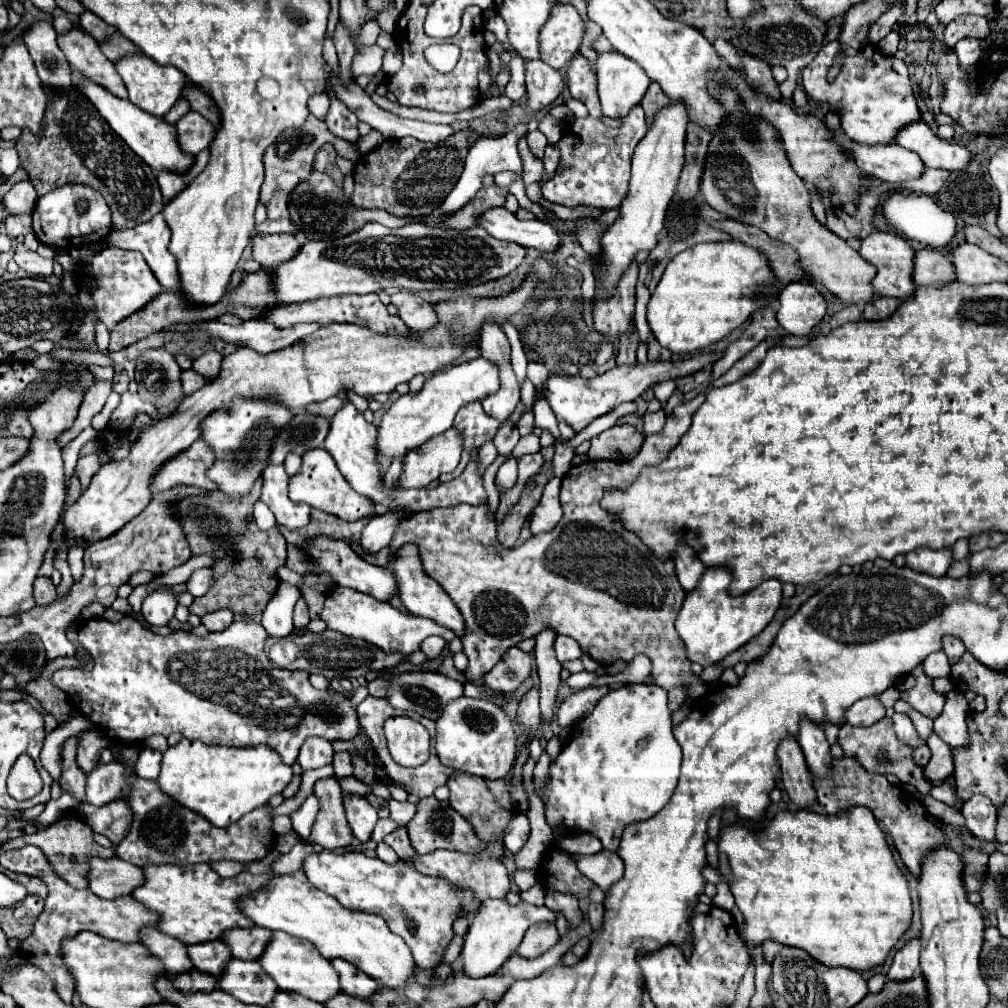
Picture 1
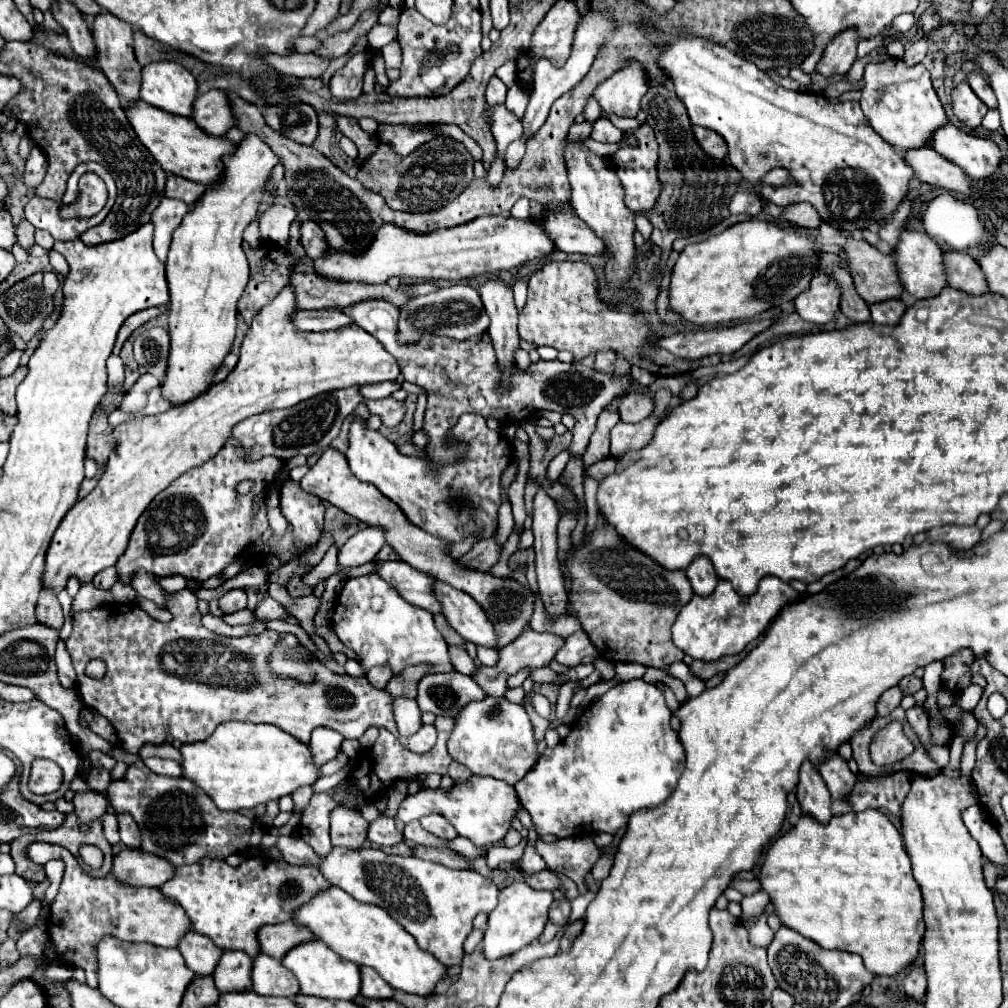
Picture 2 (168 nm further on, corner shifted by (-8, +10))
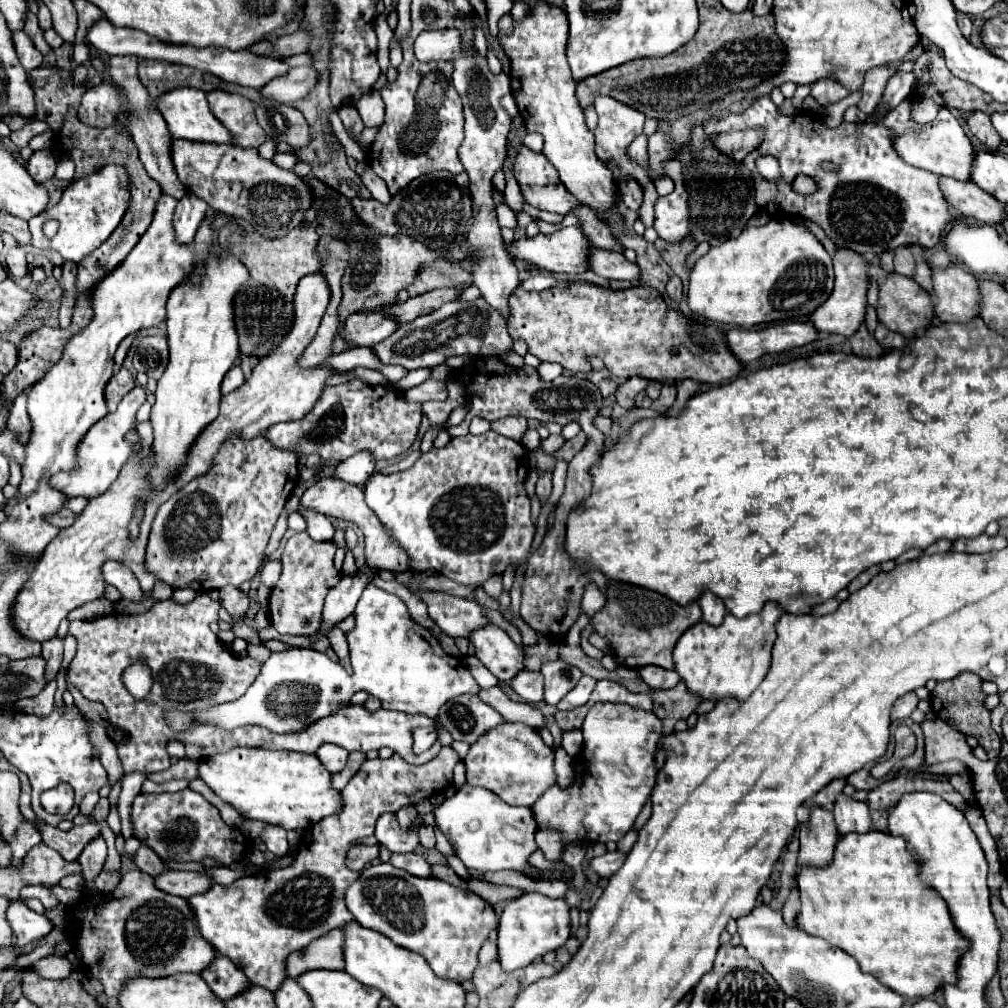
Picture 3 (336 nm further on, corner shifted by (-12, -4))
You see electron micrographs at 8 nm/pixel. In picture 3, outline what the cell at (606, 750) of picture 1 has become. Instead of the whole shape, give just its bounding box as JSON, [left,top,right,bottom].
[531,704,665,848]

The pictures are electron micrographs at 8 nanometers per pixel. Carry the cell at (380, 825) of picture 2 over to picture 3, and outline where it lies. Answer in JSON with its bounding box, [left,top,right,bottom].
[389,852,431,878]

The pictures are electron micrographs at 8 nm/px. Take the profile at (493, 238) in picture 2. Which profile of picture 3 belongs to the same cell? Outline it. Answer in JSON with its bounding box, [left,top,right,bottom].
[503,226,589,274]

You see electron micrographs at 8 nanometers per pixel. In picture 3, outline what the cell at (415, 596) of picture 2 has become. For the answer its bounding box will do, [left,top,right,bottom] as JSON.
[415,590,489,638]

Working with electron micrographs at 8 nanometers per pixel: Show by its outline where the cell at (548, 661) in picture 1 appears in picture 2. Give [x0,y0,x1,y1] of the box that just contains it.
[533,488,567,616]

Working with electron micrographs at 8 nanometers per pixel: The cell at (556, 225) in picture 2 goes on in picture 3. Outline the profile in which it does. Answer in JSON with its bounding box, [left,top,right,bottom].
[587,246,639,280]

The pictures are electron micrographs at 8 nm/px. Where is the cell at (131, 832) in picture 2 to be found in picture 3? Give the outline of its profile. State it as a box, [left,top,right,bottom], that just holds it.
[133,844,165,876]

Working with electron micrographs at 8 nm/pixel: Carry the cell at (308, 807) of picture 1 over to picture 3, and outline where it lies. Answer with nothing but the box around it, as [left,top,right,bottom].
[187,746,459,992]

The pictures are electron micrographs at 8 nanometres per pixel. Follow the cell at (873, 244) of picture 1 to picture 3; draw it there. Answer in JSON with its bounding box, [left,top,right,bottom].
[931,266,977,322]

